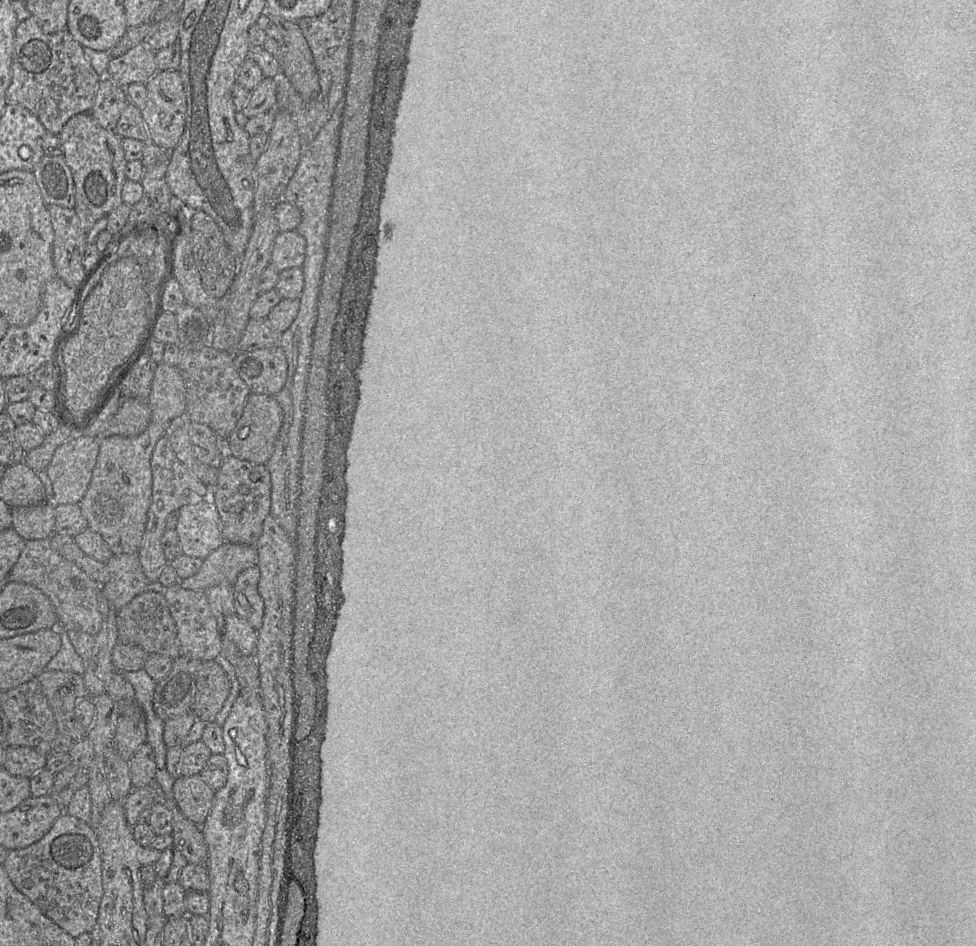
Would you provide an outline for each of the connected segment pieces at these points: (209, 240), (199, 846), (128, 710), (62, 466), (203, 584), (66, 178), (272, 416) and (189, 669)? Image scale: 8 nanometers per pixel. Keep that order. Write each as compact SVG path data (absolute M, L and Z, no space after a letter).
M192 211L192 254L198 268L202 285L210 296L221 299L229 289L235 274L239 270L239 263L230 252L224 236L216 222L204 211Z
M157 786L156 788L157 788L157 800L155 802L160 802L164 804L172 812L173 847L175 847L182 853L182 855L187 859L188 863L205 865L208 858L208 848L200 827L191 822L190 820L188 820L181 813L181 811L178 809L177 805L175 804L172 798L167 798Z
M137 703L122 706L114 737L114 748L119 755L129 760L146 742L146 736L146 716L142 708Z
M76 434L60 445L54 452L46 472L53 487L53 503L79 503L85 495L92 477L92 471L99 453L99 438Z
M224 541L203 559L199 571L178 581L185 589L206 591L219 585L233 585L245 569L257 565L258 555L254 545Z
M44 155L33 174L47 206L74 208L74 181L63 156Z
M250 393L241 418L224 442L224 449L238 459L253 464L266 464L274 452L282 416L282 409L273 396Z
M180 656L171 671L156 682L153 709L164 721L192 712L196 694L197 673L203 661Z

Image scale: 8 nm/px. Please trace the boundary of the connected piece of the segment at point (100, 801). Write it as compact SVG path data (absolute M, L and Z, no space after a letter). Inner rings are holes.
M94 756L89 767L89 780L86 786L89 787L92 804L89 824L95 829L101 820L104 808L112 800L103 756Z

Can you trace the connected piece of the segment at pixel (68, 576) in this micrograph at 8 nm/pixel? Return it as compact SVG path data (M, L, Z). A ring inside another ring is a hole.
M49 538L26 541L8 578L10 581L30 584L40 589L51 601L58 621L64 629L79 629L92 636L99 633L102 616L98 609L97 597L101 585L74 562L66 560L55 552L50 545Z

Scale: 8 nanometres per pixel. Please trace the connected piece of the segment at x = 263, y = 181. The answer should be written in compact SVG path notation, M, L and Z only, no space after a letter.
M286 110L276 111L275 121L269 133L265 150L256 161L254 179L256 189L253 200L253 213L259 213L265 205L277 204L283 199L286 187L294 175L302 154L303 144L292 115Z

